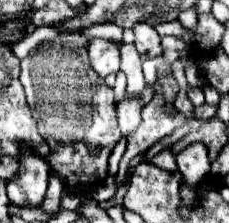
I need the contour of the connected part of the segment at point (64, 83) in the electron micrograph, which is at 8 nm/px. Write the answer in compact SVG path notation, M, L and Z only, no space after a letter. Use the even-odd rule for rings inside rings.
M62 34L54 42L38 44L24 60L22 60L22 74L20 80L26 90L28 106L32 110L34 120L38 122L38 132L42 138L46 138L50 146L50 164L58 178L64 180L66 186L82 186L82 184L100 184L108 176L108 158L114 150L114 146L120 142L122 134L118 130L116 120L116 108L114 108L114 92L104 86L104 80L90 70L88 60L88 38L86 36L68 36ZM84 110L88 110L88 136L84 138ZM72 144L84 144L82 152L56 152L58 146L72 146Z

